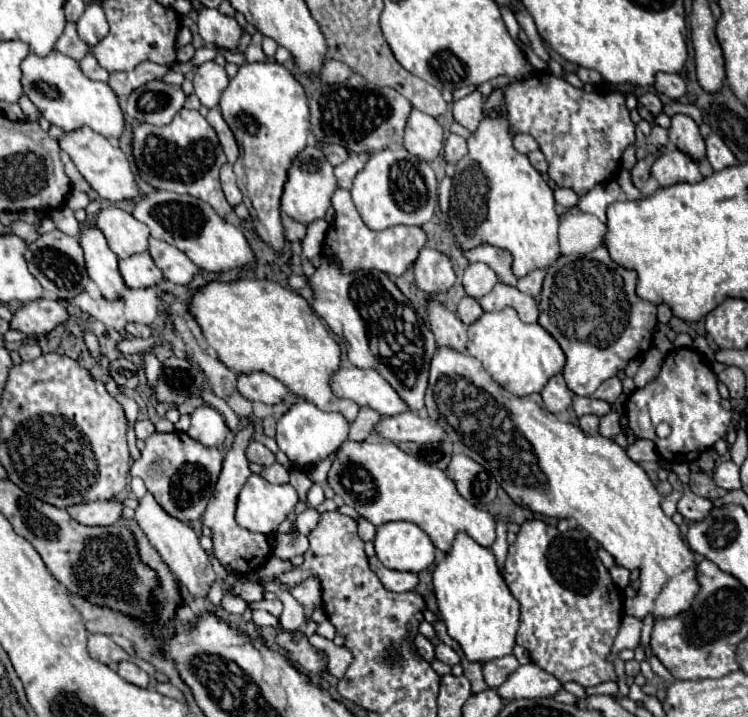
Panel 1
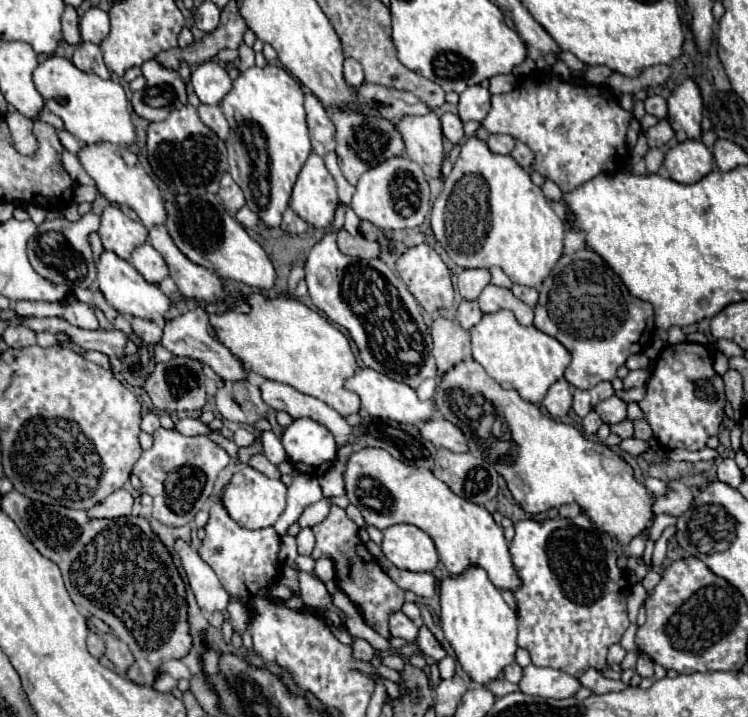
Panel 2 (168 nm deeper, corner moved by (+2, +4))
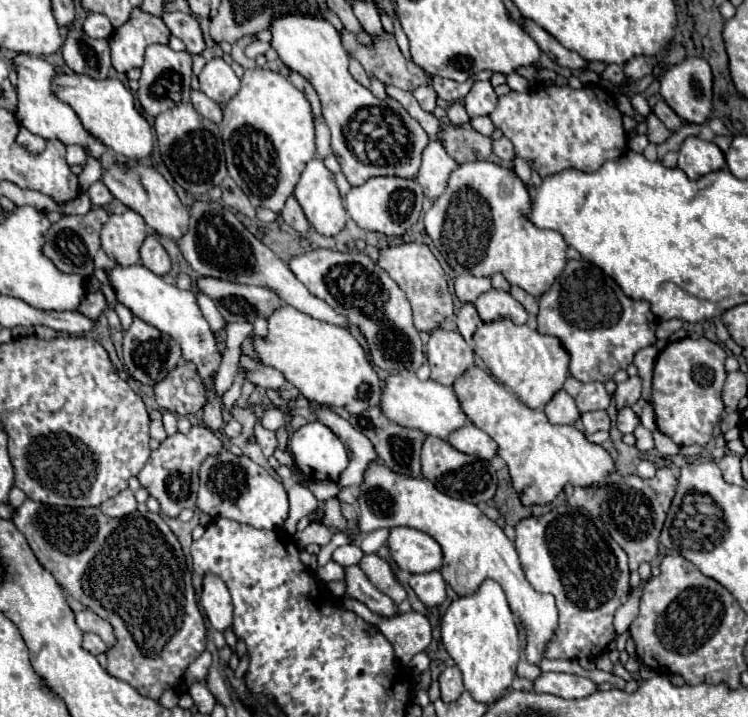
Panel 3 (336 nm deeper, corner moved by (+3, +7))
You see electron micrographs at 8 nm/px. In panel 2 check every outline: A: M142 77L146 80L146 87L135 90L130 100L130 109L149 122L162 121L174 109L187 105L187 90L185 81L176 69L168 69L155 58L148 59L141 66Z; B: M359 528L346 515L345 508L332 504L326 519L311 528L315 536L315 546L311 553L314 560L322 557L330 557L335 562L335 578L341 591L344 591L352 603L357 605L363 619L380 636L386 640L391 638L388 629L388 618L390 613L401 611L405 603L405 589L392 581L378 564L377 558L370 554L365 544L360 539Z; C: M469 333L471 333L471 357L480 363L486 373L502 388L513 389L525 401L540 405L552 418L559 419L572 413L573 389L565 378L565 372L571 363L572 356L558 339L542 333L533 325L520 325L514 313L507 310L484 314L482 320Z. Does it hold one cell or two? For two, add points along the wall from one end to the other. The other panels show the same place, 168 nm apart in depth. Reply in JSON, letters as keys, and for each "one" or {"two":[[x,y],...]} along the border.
{"A":"one","B":"one","C":{"two":[[564,378],[556,380],[547,389],[540,404]]}}

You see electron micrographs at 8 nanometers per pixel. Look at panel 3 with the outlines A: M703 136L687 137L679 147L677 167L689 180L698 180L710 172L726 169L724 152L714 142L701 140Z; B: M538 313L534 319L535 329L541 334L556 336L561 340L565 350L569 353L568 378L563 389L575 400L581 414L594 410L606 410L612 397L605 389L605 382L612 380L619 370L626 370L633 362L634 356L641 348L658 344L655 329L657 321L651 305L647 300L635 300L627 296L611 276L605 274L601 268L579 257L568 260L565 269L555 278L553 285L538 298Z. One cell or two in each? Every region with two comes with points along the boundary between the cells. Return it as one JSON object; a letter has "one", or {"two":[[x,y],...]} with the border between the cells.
{"A":"one","B":{"two":[[569,375],[580,381],[601,381],[603,383]]}}

